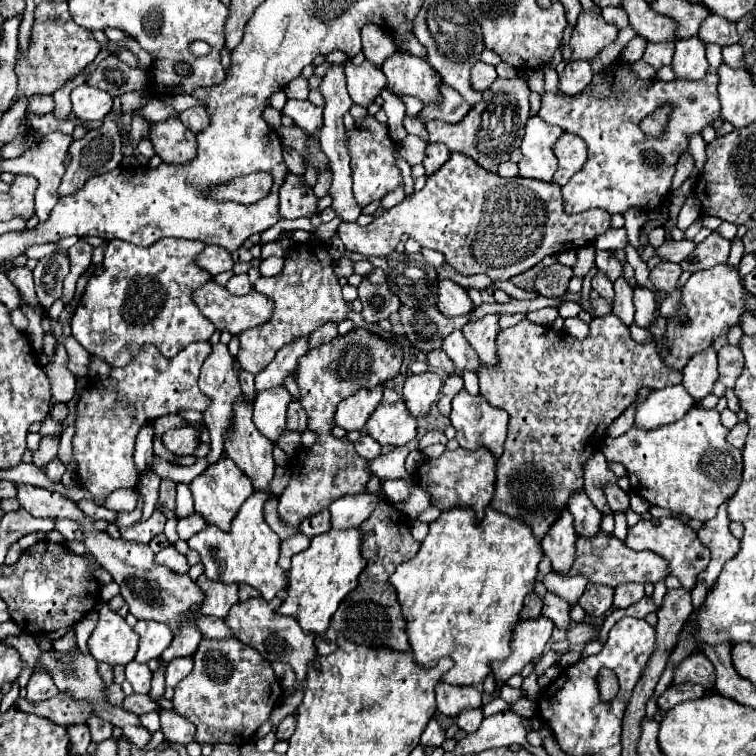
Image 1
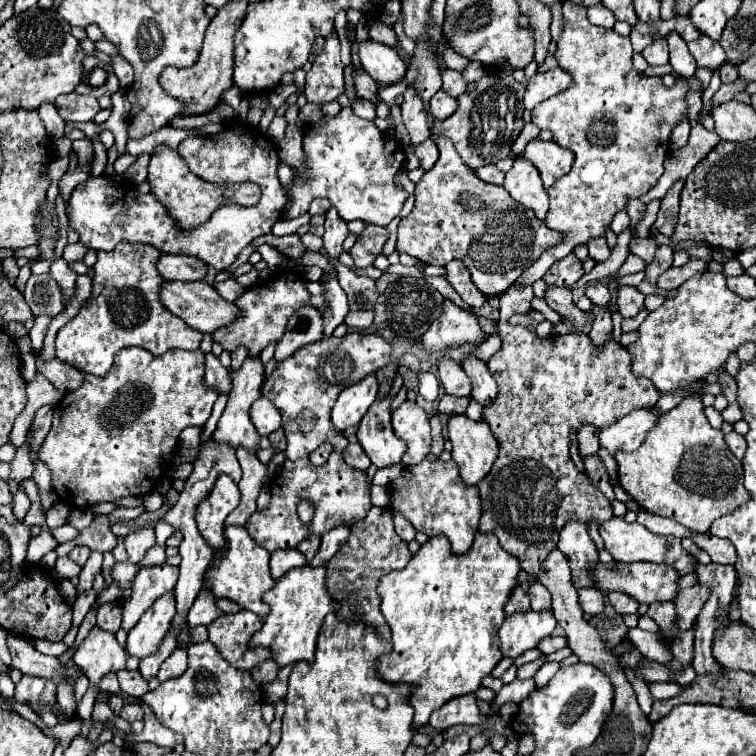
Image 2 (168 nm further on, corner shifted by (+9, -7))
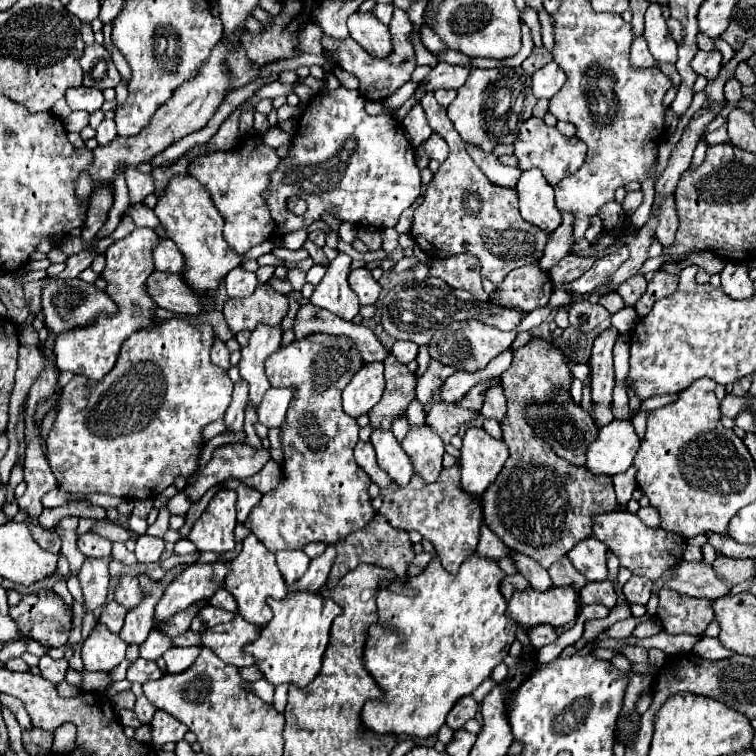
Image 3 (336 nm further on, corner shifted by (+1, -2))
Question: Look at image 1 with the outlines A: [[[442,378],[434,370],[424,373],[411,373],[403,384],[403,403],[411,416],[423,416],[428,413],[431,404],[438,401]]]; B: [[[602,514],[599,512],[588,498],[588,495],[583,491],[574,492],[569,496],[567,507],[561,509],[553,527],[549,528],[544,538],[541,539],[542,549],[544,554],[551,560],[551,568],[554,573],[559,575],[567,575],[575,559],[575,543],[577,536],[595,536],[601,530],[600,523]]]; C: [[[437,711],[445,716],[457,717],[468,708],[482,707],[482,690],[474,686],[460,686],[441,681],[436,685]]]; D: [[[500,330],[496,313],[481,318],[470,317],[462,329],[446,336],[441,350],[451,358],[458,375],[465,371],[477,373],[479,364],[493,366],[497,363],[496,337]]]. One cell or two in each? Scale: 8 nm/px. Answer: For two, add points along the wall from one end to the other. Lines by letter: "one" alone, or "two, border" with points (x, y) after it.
A: one
B: two, border (567, 506), (573, 520), (573, 530), (577, 535)
C: one
D: two, border (461, 329), (460, 331), (465, 340), (481, 362)

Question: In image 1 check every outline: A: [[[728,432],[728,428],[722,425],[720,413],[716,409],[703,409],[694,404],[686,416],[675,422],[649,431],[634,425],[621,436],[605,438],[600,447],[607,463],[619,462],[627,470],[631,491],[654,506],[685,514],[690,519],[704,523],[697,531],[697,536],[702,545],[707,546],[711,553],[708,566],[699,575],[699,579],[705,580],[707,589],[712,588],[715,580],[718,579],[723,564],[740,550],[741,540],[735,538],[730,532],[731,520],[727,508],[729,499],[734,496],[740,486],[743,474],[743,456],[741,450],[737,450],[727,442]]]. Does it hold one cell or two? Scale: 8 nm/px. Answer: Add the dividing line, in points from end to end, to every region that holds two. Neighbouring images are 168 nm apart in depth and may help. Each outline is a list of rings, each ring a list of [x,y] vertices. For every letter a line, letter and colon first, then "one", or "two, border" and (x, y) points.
A: two, border (728, 499), (717, 508), (716, 513), (712, 517), (703, 522)

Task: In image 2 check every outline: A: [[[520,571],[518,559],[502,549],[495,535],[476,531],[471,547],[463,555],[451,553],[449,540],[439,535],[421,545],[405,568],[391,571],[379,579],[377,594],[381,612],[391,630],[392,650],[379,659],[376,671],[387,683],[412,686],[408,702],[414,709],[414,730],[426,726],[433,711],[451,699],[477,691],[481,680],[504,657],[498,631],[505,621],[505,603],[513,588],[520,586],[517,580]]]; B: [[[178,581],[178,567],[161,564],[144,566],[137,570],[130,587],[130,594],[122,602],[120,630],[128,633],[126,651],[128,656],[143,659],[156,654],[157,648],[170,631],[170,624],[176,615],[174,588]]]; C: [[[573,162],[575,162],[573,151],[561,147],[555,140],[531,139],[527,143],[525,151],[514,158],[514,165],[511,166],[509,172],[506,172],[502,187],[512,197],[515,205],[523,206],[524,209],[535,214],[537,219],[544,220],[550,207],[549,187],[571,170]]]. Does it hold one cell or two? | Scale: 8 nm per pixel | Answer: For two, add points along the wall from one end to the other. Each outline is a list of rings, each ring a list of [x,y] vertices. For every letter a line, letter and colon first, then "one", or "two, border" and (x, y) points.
A: one
B: two, border (173, 590), (168, 590), (161, 595), (140, 616), (128, 631), (128, 634)
C: two, border (520, 155), (536, 168), (542, 184), (547, 190)

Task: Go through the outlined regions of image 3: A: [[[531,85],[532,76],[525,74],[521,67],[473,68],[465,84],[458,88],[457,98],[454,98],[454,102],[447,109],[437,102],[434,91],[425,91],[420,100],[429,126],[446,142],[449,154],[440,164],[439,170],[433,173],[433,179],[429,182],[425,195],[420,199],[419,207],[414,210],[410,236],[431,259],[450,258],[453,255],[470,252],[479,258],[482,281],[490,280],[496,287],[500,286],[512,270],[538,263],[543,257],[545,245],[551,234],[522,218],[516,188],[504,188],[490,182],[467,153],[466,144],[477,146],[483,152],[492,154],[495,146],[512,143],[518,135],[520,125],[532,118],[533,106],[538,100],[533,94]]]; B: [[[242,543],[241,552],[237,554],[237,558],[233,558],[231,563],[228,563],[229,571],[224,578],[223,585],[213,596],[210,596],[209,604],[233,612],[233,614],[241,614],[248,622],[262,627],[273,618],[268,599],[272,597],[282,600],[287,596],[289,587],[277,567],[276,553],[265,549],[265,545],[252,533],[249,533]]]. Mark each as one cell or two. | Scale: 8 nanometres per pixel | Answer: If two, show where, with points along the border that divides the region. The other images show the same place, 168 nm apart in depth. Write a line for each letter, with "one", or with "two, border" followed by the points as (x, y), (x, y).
A: two, border (446, 109), (447, 117), (454, 129), (466, 143)
B: two, border (222, 587), (233, 596), (238, 613)

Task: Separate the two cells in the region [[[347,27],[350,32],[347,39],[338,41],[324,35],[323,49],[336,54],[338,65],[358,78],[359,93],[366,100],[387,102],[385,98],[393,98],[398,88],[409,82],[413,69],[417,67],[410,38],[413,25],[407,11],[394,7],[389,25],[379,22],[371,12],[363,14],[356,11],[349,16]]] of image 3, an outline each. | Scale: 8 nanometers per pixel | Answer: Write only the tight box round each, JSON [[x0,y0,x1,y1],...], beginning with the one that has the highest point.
[[322,7,417,102],[347,12,393,59]]

